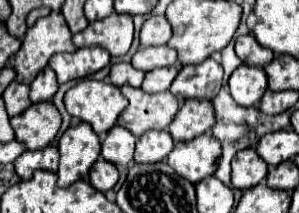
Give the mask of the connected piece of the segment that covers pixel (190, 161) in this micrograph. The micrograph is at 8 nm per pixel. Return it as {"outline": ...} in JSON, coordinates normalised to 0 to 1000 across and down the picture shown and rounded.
{"outline":[[[669,634],[622,671],[589,671],[562,728],[562,775],[635,859],[662,859],[682,831],[716,822],[729,775],[736,681],[702,634]]]}

